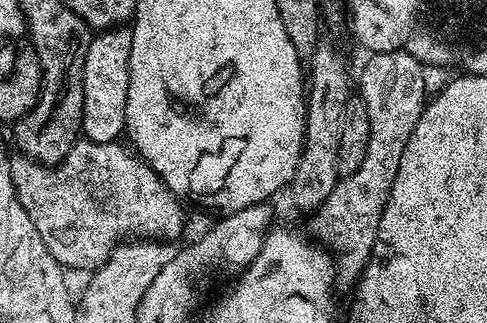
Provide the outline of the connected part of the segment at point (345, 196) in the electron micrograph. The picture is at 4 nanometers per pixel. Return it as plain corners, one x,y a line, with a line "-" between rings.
392,50
373,54
370,62
361,70
359,99
365,105
370,118
370,138
362,166
351,176
338,177
331,196
315,211
316,241
331,251
335,259
335,282
339,287
352,287
365,271
379,232
379,220
383,220
383,208
391,196
395,184
395,172
399,172
399,160
419,116
425,110
426,67
405,50

